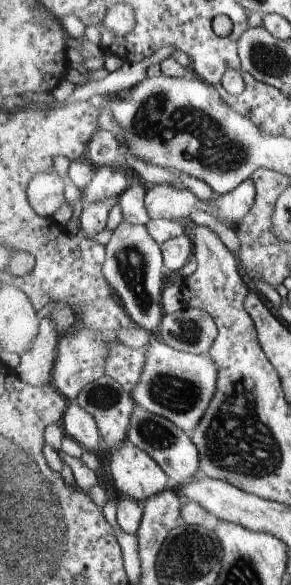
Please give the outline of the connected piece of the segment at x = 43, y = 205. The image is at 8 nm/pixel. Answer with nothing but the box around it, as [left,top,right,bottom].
[28,170,67,219]

